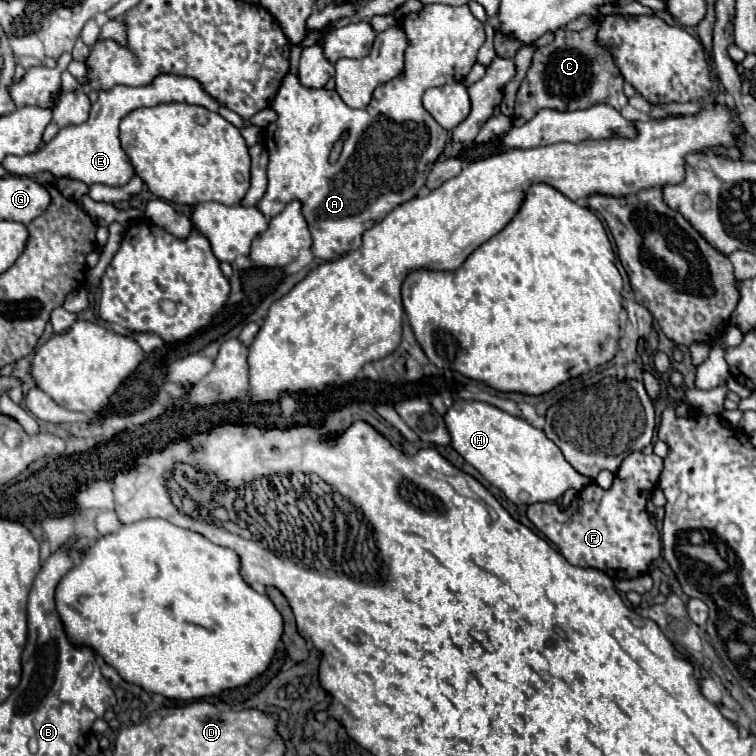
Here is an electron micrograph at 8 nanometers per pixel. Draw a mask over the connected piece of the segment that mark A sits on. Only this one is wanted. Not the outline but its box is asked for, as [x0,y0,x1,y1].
[256,4,486,260]

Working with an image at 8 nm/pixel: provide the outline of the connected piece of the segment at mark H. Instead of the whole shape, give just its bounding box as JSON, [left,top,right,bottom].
[444,400,592,505]

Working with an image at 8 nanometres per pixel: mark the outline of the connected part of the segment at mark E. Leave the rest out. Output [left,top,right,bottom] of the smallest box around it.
[2,74,244,186]

